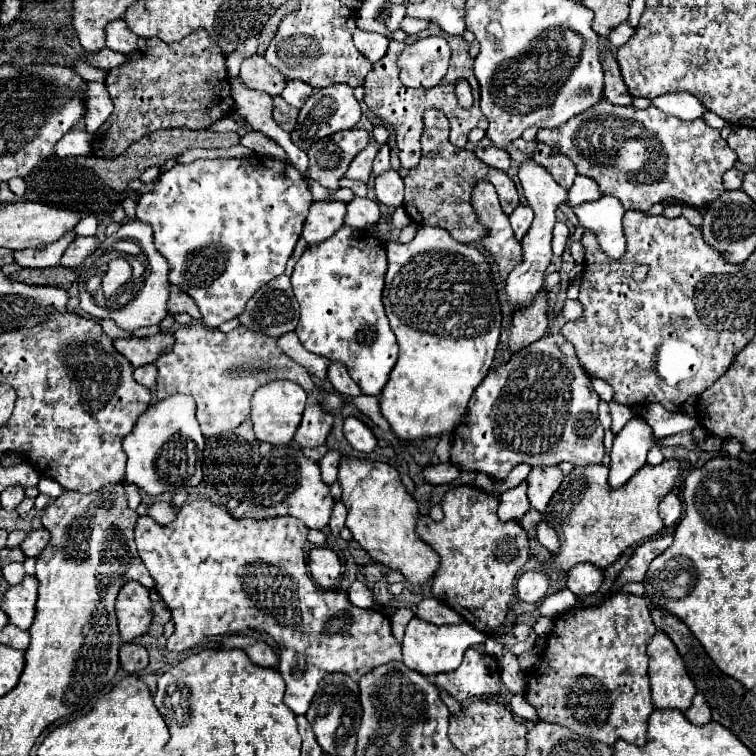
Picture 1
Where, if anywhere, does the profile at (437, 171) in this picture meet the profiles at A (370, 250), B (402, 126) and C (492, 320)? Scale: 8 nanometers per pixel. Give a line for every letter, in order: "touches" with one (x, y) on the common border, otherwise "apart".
A: apart
B: touches (421, 134)
C: touches (439, 227)

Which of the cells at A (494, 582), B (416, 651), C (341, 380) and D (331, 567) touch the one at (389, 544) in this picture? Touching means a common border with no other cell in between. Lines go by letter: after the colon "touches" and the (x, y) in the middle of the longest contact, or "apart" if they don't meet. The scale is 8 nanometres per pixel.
A: touches (427, 545)
B: apart
C: apart
D: apart

